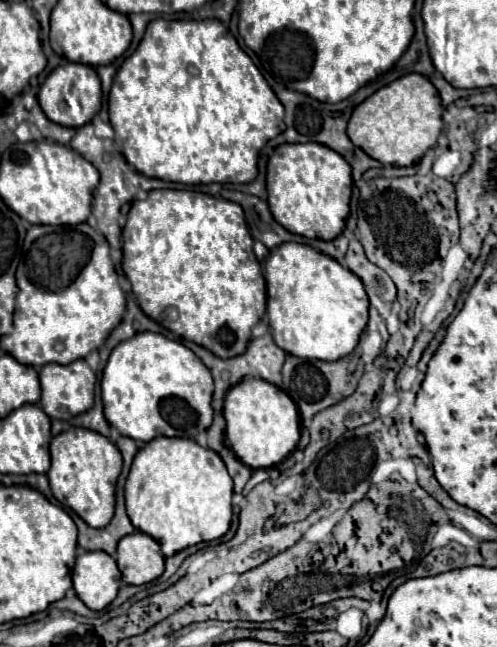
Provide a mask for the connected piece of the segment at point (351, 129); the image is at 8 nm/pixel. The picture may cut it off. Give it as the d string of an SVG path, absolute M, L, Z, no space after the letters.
M409 73L381 87L359 103L349 119L347 135L369 157L391 165L413 165L427 149L437 143L443 129L443 105L437 89L425 75Z

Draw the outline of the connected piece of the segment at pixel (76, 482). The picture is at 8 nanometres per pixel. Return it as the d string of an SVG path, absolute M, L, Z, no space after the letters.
M67 427L51 441L51 469L47 473L55 499L73 509L91 527L105 527L115 509L115 485L121 473L119 449L101 433L85 427Z

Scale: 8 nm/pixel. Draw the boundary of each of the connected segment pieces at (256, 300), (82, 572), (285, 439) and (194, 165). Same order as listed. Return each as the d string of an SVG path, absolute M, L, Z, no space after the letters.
M153 189L147 193L147 199L143 201L133 201L131 209L127 213L127 223L123 227L123 273L133 285L133 293L137 297L139 307L149 315L153 321L161 323L165 329L173 331L175 335L183 337L184 340L203 345L211 353L215 353L221 359L235 357L245 351L247 341L251 339L251 329L259 323L259 319L265 313L265 301L267 301L267 289L265 289L265 279L259 267L259 261L253 253L253 237L247 231L245 215L241 205L227 201L223 197L213 197L201 191L185 191L185 189Z
M81 553L71 577L77 597L93 611L105 609L121 587L121 571L107 553Z
M259 377L239 381L227 391L223 417L227 421L227 441L235 455L251 469L267 469L283 461L299 443L299 411L291 397L277 385Z
M155 19L147 25L147 31L139 43L139 47L123 61L121 69L117 71L115 83L109 93L109 119L115 129L115 141L121 145L121 151L129 165L133 165L139 173L163 181L183 183L183 185L199 185L199 183L249 183L257 177L257 157L263 145L279 135L283 131L283 105L275 97L273 89L267 85L261 71L255 67L255 63L249 59L249 55L239 47L237 39L229 33L225 25L221 25L219 19Z

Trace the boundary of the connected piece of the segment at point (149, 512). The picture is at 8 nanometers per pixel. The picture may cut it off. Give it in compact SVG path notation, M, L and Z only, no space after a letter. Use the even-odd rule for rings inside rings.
M155 437L155 441L145 443L131 465L127 483L125 483L125 505L127 515L135 529L153 537L165 557L201 541L213 541L227 533L231 525L231 497L233 497L233 479L227 473L227 467L221 455L213 449L201 447L187 437Z

